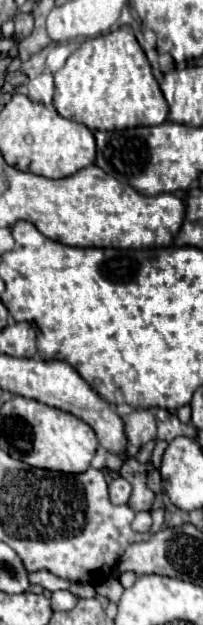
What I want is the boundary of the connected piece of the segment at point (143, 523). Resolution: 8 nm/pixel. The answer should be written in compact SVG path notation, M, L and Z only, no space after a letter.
M146 511L136 513L136 517L134 517L134 521L132 521L132 529L134 529L134 531L148 533L148 531L150 531L150 525L152 525L152 517L150 517L150 513L146 513Z

